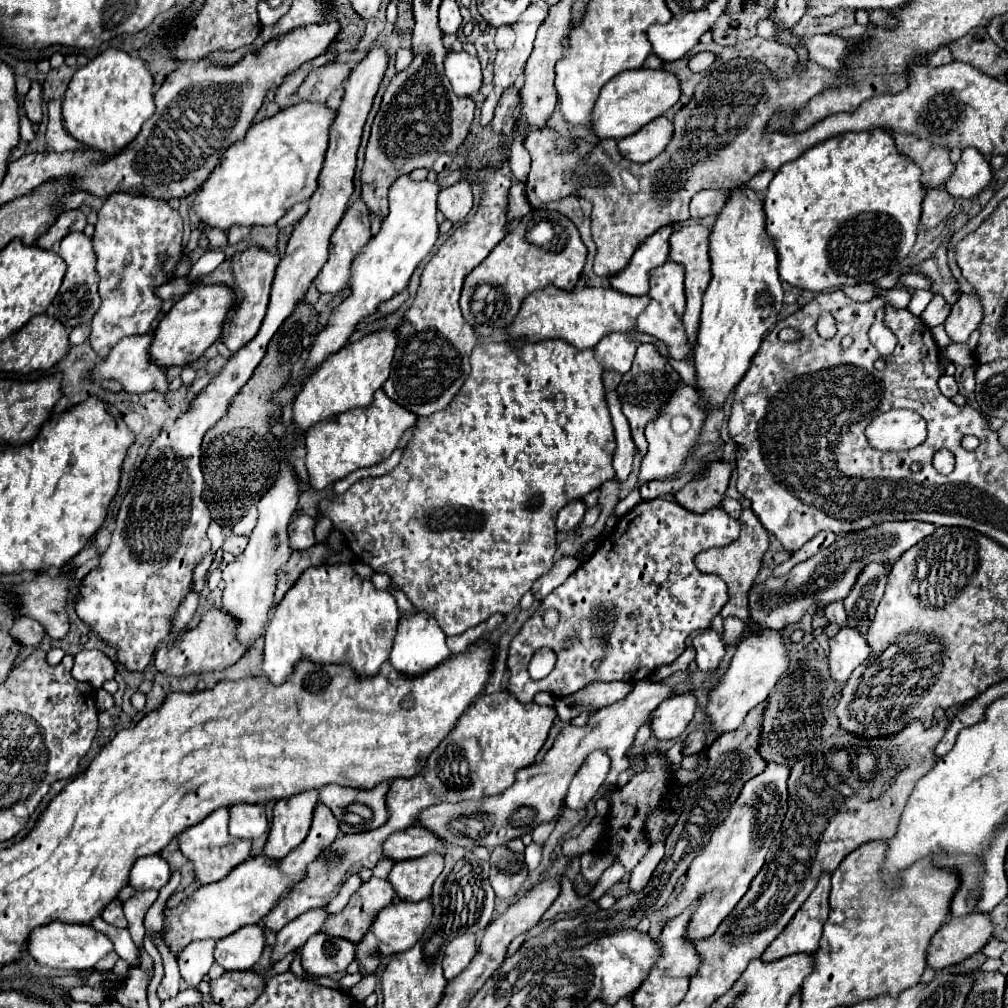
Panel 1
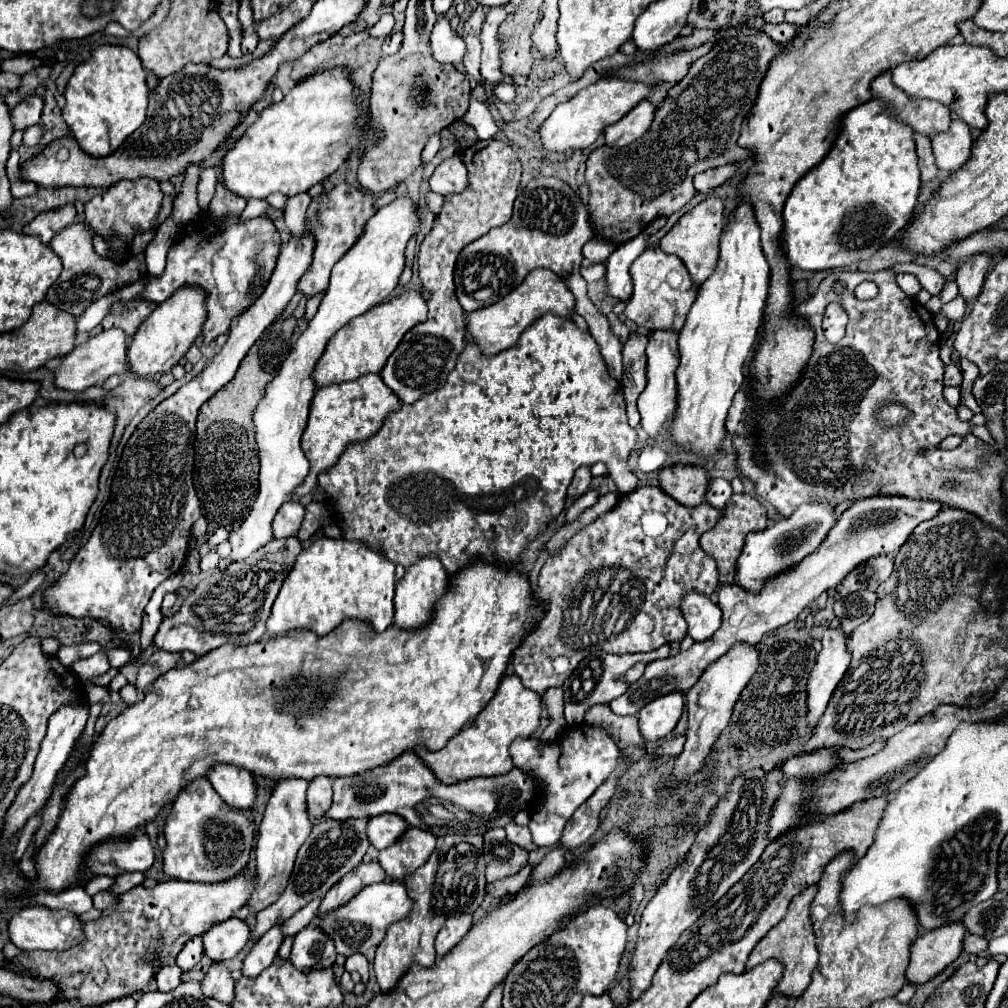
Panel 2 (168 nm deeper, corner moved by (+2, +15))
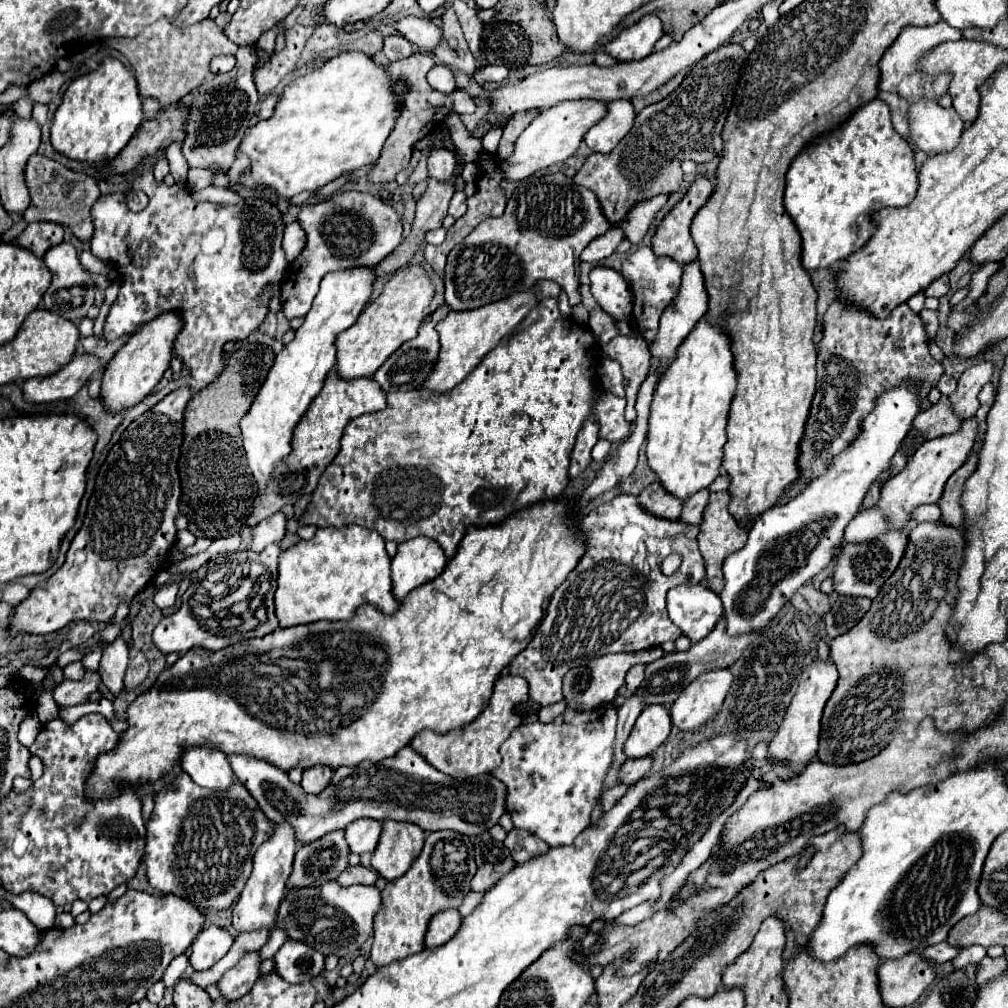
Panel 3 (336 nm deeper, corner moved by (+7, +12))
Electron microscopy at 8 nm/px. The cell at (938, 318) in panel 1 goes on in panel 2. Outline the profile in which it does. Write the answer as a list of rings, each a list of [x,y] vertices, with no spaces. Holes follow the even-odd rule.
[[[908,262],[908,264],[894,264],[894,266],[892,266],[892,272],[894,272],[894,274],[900,274],[900,272],[910,272],[910,274],[914,274],[914,276],[920,280],[922,288],[924,288],[924,290],[928,290],[932,296],[938,296],[938,294],[942,292],[944,284],[946,284],[944,276],[940,276],[934,268],[920,266],[920,264],[916,264],[916,262]]]

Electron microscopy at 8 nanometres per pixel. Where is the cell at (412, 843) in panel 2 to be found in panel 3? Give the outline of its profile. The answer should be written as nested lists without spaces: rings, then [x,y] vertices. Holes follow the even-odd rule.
[[[383,821],[379,845],[373,851],[371,865],[387,881],[393,881],[411,867],[421,853],[425,831],[407,821]]]

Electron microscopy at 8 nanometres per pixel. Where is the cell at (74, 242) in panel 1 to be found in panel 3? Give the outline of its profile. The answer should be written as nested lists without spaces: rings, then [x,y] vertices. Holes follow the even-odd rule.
[[[67,241],[59,243],[57,247],[51,247],[45,253],[43,261],[49,267],[49,271],[53,273],[51,287],[43,295],[43,305],[49,311],[53,311],[53,313],[57,313],[57,315],[61,315],[61,317],[77,323],[81,317],[87,315],[89,307],[93,305],[93,299],[95,299],[95,281],[93,281],[93,277],[81,267],[75,245],[67,243]]]

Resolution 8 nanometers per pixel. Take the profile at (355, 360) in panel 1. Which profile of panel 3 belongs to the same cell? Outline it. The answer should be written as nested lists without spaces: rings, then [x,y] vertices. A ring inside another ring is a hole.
[[[419,265],[397,273],[383,289],[383,293],[359,315],[357,323],[337,335],[337,363],[335,371],[341,379],[373,377],[385,359],[397,351],[405,341],[417,337],[417,331],[425,319],[425,309],[433,299],[435,287]]]

